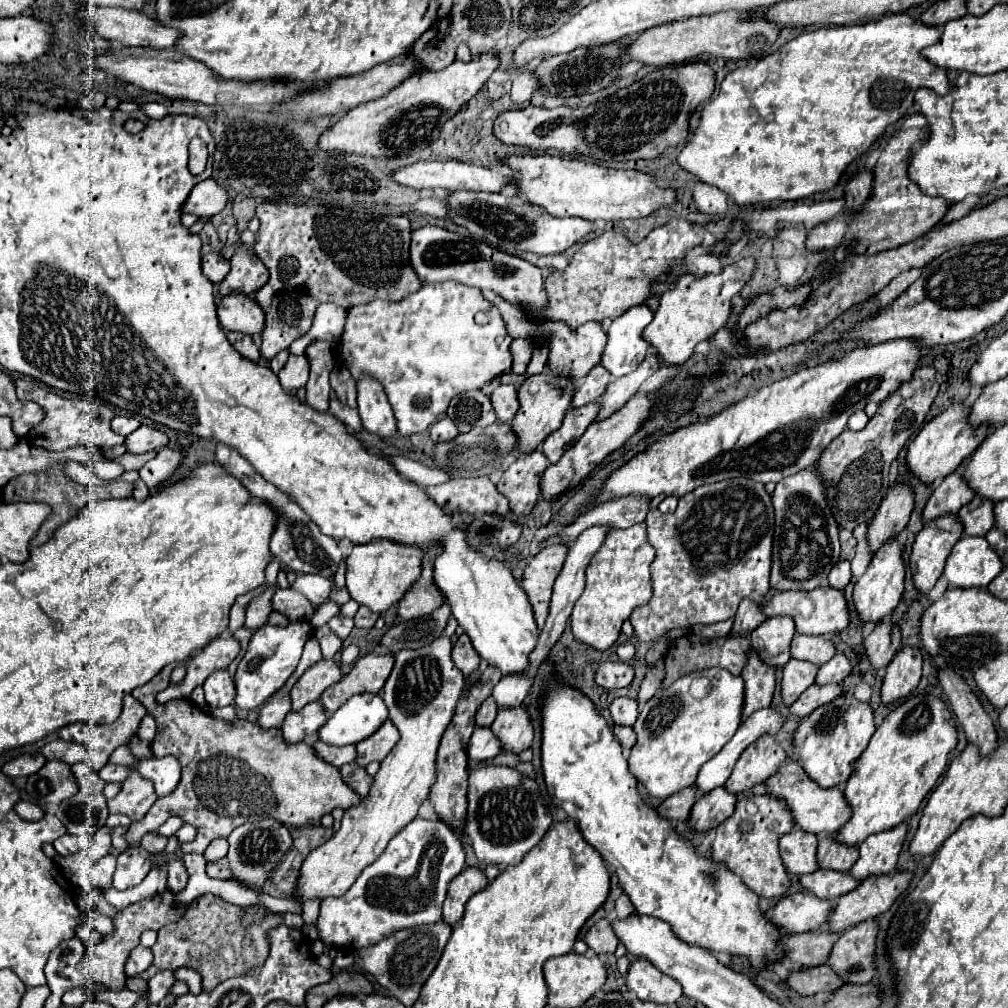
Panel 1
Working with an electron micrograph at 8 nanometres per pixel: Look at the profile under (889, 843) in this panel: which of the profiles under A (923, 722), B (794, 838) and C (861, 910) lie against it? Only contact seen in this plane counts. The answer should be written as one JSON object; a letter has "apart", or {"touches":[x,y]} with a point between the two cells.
{"A":{"touches":[882,831]},"B":"apart","C":{"touches":[877,875]}}

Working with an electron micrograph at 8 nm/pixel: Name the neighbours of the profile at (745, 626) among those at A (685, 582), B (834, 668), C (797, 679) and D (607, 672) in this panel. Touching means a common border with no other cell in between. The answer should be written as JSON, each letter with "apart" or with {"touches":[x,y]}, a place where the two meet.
{"A":{"touches":[743,599]},"B":"apart","C":"apart","D":"apart"}

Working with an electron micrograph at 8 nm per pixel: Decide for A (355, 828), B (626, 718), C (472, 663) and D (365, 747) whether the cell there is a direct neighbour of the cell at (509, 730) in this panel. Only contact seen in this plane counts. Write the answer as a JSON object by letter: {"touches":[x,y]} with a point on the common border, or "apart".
{"A":"apart","B":"apart","C":"apart","D":"apart"}

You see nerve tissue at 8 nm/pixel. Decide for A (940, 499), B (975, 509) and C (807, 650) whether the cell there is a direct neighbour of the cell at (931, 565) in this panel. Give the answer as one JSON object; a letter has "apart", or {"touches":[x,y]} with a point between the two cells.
{"A":{"touches":[940,516]},"B":{"touches":[960,523]},"C":"apart"}

